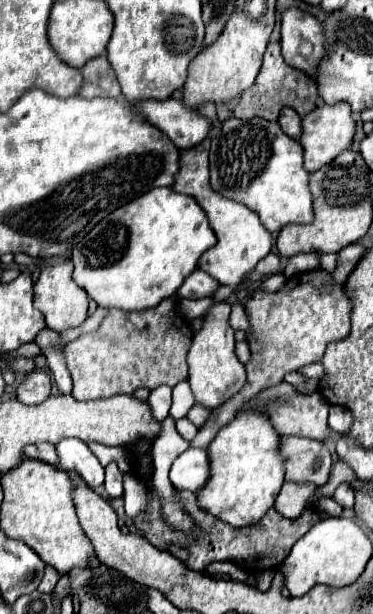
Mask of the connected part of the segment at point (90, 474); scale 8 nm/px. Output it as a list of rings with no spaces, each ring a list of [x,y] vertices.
[[[65,438],[61,440],[57,446],[57,454],[59,454],[59,468],[61,470],[75,470],[77,474],[81,474],[87,482],[89,488],[97,488],[103,484],[103,466],[97,460],[97,456],[87,448],[85,442],[77,440],[77,438]]]

